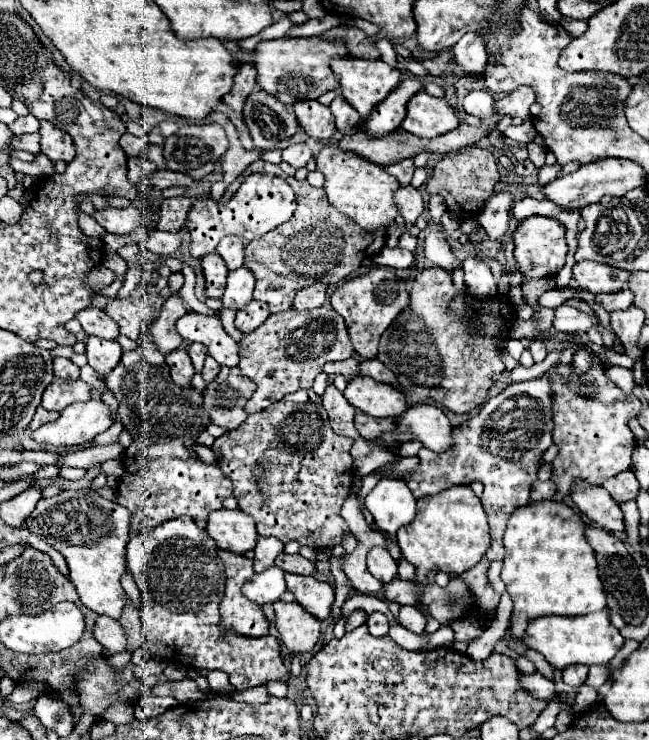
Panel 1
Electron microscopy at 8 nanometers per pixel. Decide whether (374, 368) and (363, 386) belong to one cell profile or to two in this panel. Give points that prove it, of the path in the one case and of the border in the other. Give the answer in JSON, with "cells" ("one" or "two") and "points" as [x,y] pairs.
{"cells":"two","points":[[358,374],[360,376],[367,376],[373,378],[375,381],[380,381],[381,383],[388,383],[389,385],[398,386]]}

